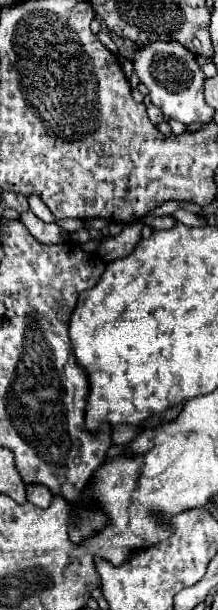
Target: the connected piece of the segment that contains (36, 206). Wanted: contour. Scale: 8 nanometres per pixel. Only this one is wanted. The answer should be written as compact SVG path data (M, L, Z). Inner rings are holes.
M31 195L31 197L29 197L29 205L31 205L31 211L33 211L41 221L45 221L45 223L55 221L55 217L47 211L47 205L45 205L37 195Z

